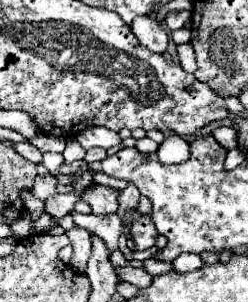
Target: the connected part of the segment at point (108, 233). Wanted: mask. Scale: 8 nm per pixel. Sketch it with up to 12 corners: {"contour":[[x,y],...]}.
{"contour":[[73,214],[75,224],[117,248],[119,214]]}

